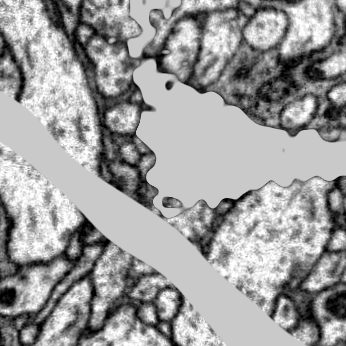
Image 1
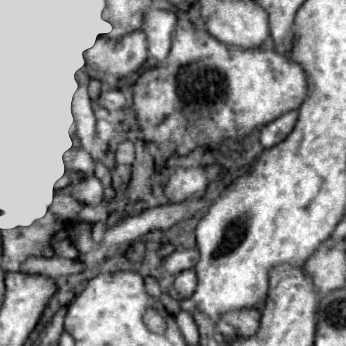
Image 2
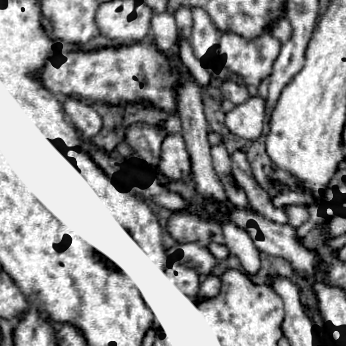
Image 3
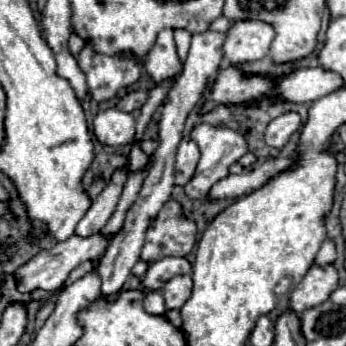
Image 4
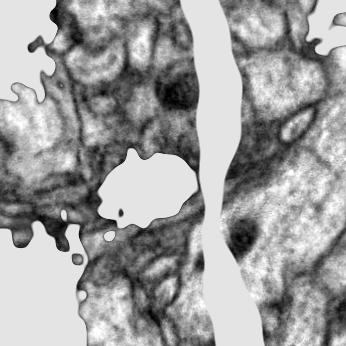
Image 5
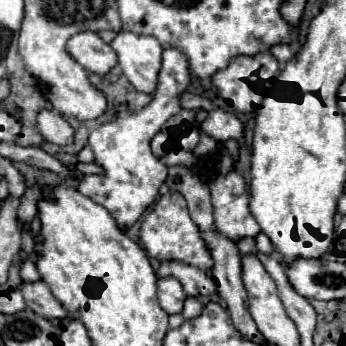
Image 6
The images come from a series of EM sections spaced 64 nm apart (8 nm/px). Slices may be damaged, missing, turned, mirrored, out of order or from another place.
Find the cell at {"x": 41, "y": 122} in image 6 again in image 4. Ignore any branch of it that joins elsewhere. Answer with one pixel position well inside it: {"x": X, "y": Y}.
{"x": 279, "y": 132}

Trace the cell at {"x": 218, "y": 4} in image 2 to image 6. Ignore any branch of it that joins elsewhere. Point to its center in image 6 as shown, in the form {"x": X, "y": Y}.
{"x": 92, "y": 55}

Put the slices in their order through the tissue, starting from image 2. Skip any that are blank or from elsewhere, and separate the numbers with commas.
2, 5, 3, 4, 1, 6

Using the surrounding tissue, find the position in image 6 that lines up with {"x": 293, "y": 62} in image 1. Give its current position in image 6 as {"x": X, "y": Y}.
{"x": 64, "y": 78}

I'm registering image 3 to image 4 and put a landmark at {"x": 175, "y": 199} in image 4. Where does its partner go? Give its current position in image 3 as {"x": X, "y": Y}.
{"x": 186, "y": 189}

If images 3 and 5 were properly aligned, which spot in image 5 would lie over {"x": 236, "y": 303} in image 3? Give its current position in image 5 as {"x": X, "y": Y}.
{"x": 117, "y": 317}

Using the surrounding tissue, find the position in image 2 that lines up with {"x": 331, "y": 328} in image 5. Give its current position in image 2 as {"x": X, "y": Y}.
{"x": 316, "y": 331}

